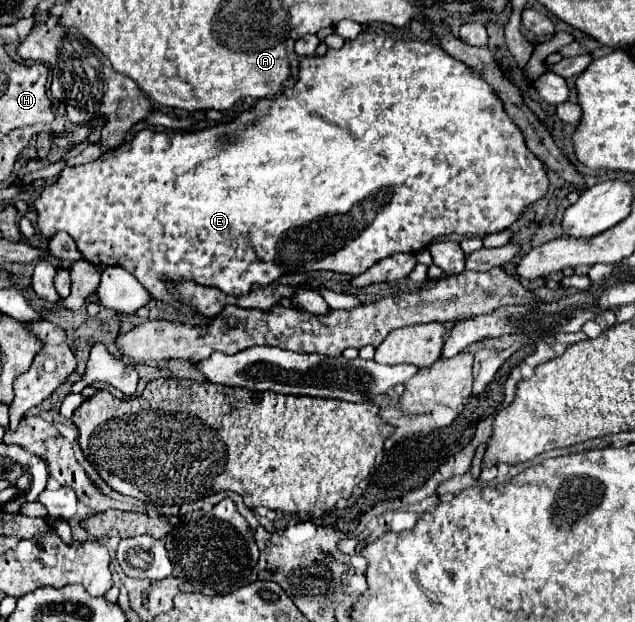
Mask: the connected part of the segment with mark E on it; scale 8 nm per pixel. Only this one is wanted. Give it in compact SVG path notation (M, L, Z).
M361 31L353 41L345 41L341 49L329 49L325 57L307 57L301 61L299 79L293 91L283 91L275 99L259 99L255 107L243 111L237 119L227 125L215 125L203 131L139 131L129 143L123 143L111 151L105 151L97 161L77 167L65 167L57 179L57 183L43 189L41 197L35 201L35 209L39 213L37 227L43 237L51 239L59 231L67 231L81 255L105 269L119 265L133 273L139 283L151 293L153 299L165 301L183 313L191 313L191 309L181 307L169 295L163 285L163 277L171 281L191 279L199 285L217 287L227 295L245 295L249 293L253 283L269 285L285 273L295 271L339 271L361 275L377 261L391 257L395 253L417 253L425 249L435 237L441 235L491 235L511 227L523 211L545 197L549 189L549 177L545 165L537 155L527 149L525 135L505 113L503 101L493 93L493 87L469 65L461 65L461 61L449 57L439 45L429 41L395 41L385 39L377 33Z

